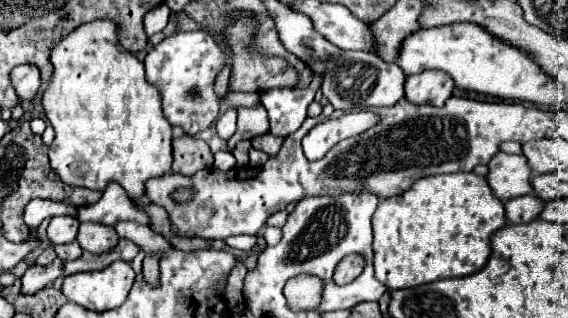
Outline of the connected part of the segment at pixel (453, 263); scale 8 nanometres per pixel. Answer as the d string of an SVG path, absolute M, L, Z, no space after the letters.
M455 172L421 178L407 192L383 200L373 214L375 278L393 292L429 284L433 280L475 274L491 256L491 234L505 224L503 202L493 196L485 176L477 176L475 172Z

